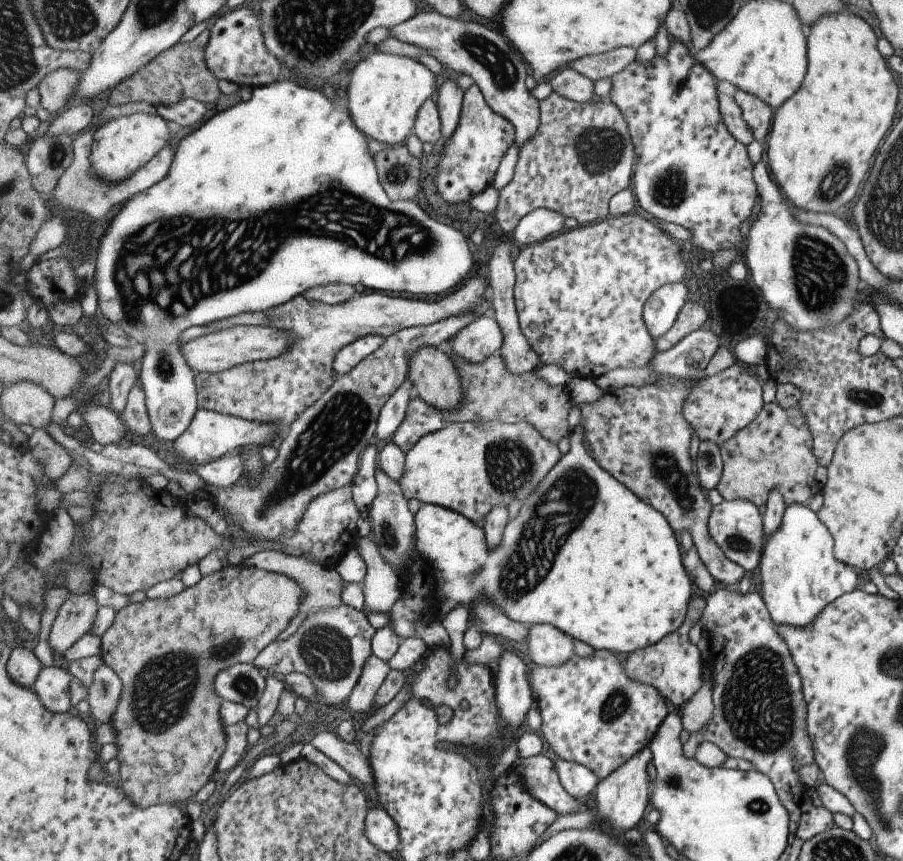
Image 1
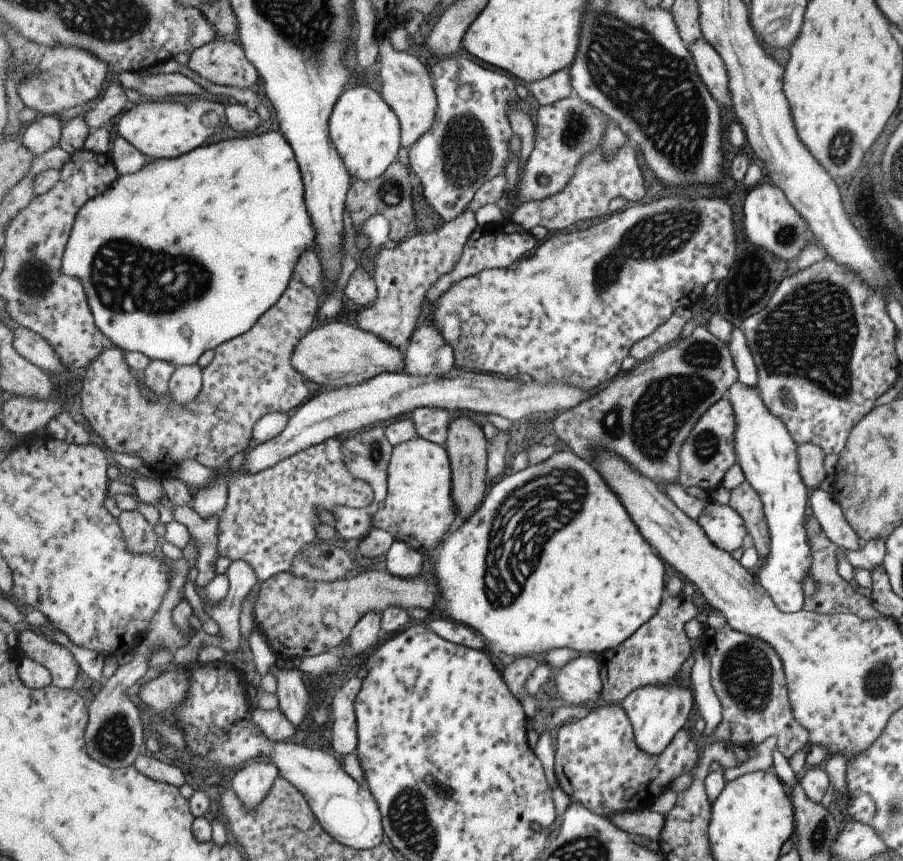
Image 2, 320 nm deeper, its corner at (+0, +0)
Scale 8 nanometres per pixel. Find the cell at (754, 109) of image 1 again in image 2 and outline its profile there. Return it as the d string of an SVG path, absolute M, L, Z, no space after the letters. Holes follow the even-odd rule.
M705 39L693 41L688 47L692 52L693 60L696 62L701 78L709 89L711 98L717 104L722 104L726 110L731 111L727 71L721 57L709 46L709 42Z

